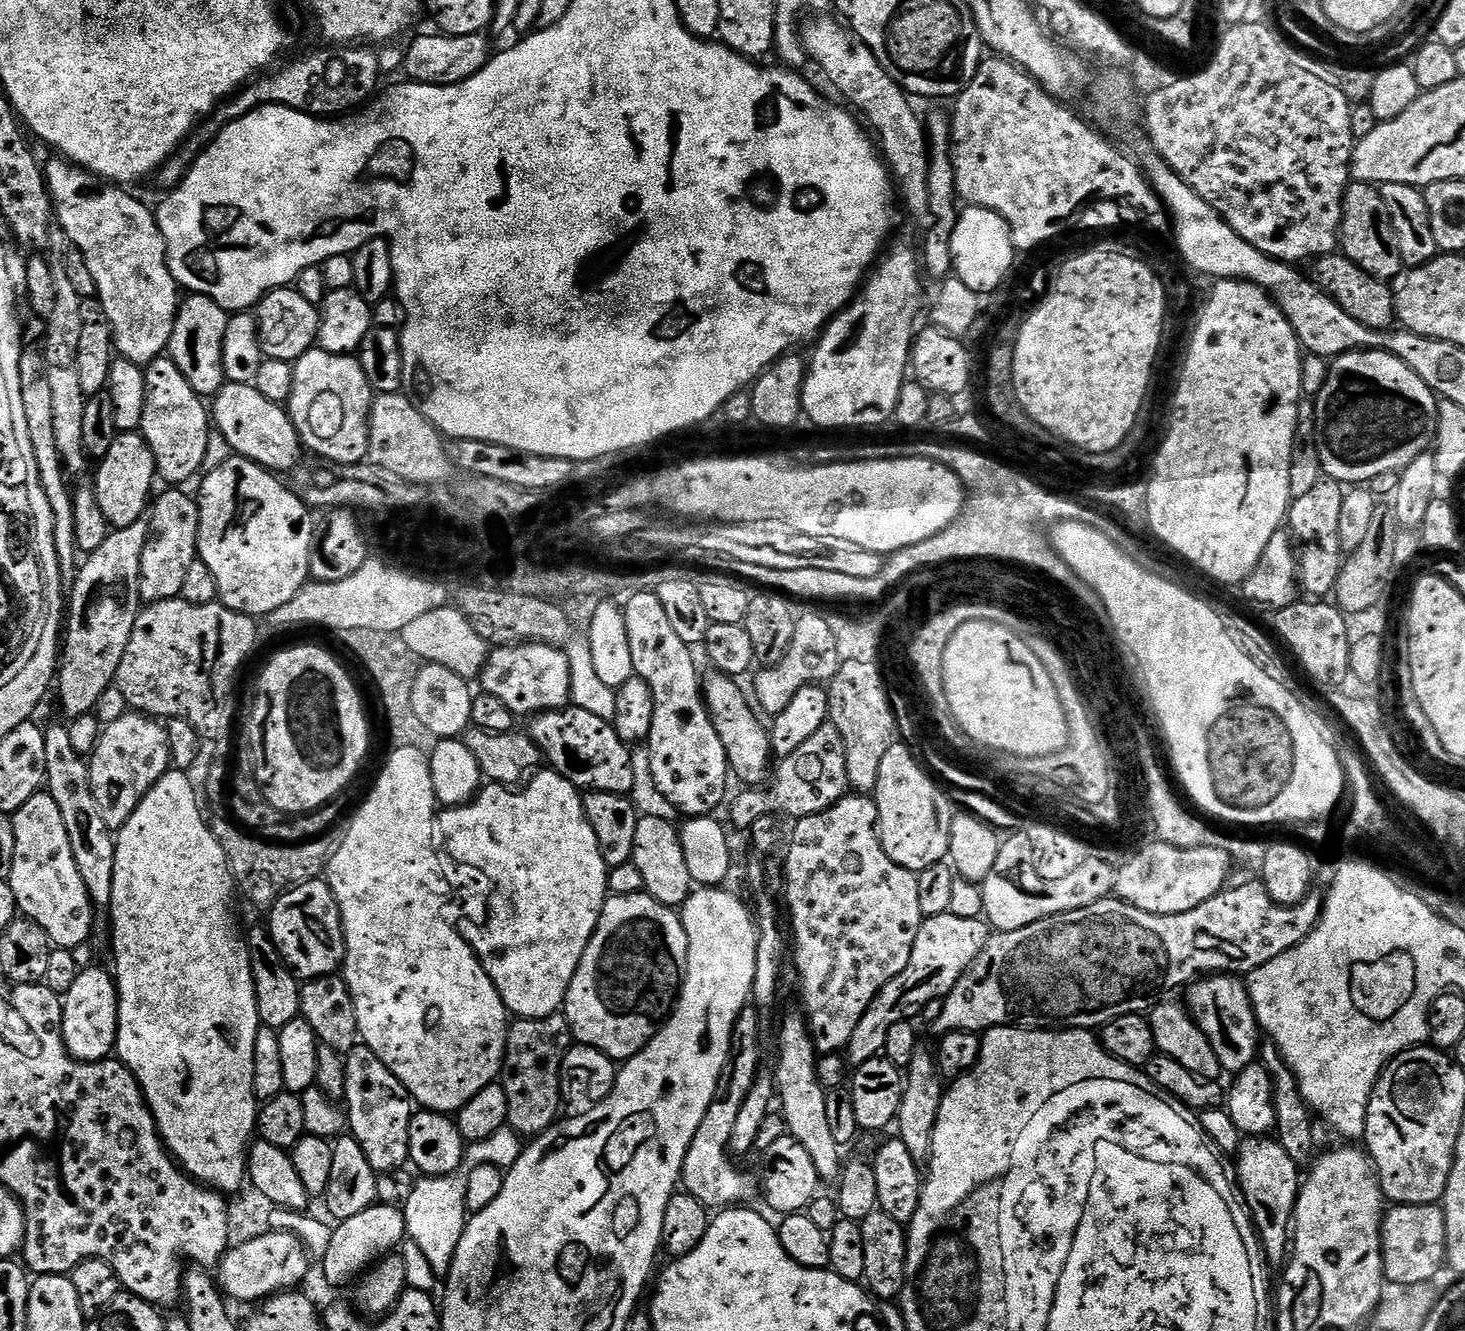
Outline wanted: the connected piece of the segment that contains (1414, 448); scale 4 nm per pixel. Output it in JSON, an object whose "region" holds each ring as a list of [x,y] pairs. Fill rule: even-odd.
{"region":[[[1361,350],[1335,357],[1328,364],[1325,384],[1314,397],[1316,406],[1316,441],[1318,454],[1324,467],[1324,476],[1339,480],[1345,486],[1364,486],[1378,474],[1387,471],[1402,472],[1418,454],[1429,451],[1436,439],[1438,397],[1435,392],[1389,352]]]}

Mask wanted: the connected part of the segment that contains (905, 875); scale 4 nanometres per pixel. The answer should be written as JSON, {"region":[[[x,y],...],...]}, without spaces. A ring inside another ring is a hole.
{"region":[[[849,794],[841,798],[837,804],[830,805],[818,814],[799,817],[793,824],[796,825],[792,828],[792,845],[789,846],[788,857],[784,860],[784,896],[788,899],[787,919],[788,916],[792,919],[792,938],[790,934],[790,940],[791,943],[792,940],[796,943],[796,972],[800,975],[800,988],[804,991],[805,1010],[803,1009],[803,1011],[810,1021],[810,1031],[816,1043],[817,1053],[836,1054],[847,1049],[855,1026],[858,1026],[862,1014],[869,1008],[870,1002],[879,994],[882,986],[886,986],[887,982],[896,978],[909,965],[910,953],[924,919],[918,899],[918,875],[898,866],[898,862],[894,862],[890,858],[890,854],[886,854],[878,831],[878,806],[871,795]]]}

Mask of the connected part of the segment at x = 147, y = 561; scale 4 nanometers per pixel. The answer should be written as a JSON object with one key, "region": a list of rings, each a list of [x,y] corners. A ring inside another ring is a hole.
{"region":[[[184,490],[164,491],[168,492],[160,497],[157,495],[151,505],[152,533],[140,559],[140,599],[145,605],[177,599],[190,566],[194,566],[198,559],[196,547],[200,537],[200,505],[193,497],[191,500]]]}

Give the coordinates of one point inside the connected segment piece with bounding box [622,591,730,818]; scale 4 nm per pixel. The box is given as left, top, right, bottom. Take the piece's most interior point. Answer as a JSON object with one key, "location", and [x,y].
{"location":[689,765]}

